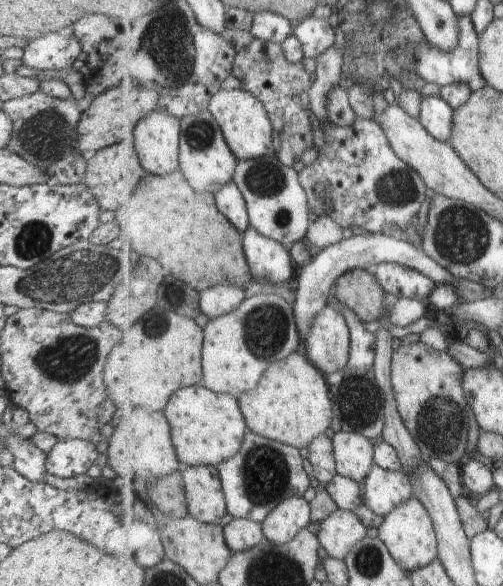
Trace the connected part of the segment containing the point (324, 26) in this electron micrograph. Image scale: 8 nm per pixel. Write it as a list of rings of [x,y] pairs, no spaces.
[[[309,17],[294,30],[304,44],[307,57],[318,58],[336,44],[338,30],[330,24],[329,18]]]

